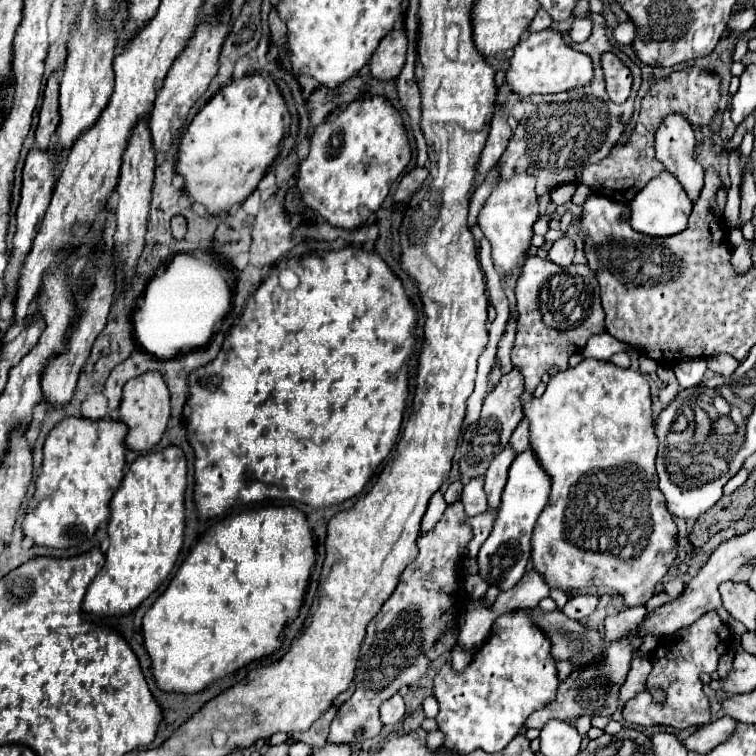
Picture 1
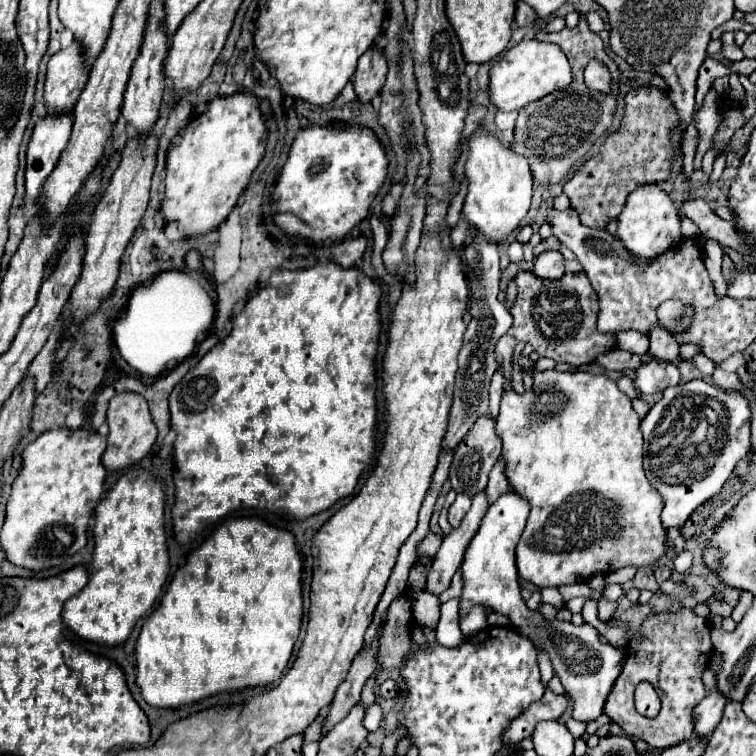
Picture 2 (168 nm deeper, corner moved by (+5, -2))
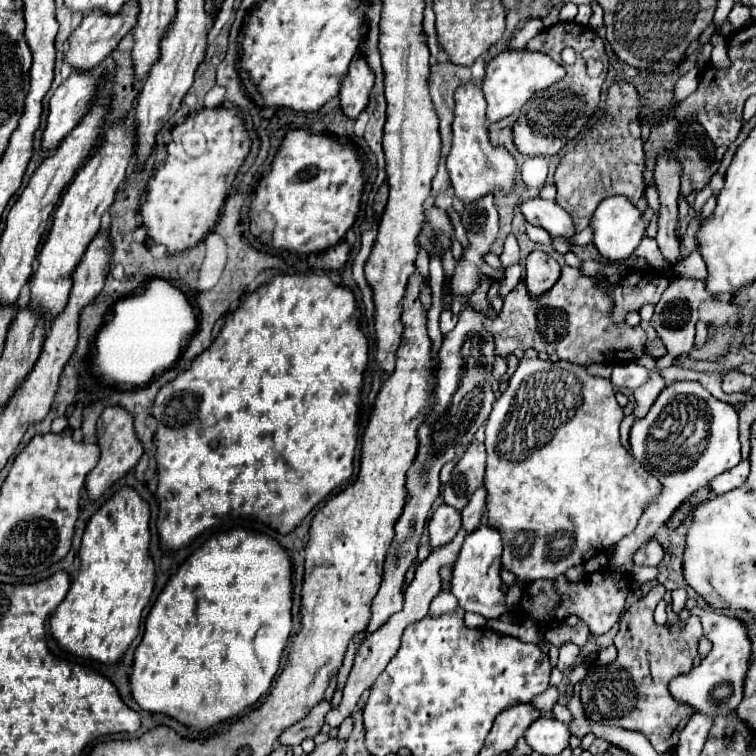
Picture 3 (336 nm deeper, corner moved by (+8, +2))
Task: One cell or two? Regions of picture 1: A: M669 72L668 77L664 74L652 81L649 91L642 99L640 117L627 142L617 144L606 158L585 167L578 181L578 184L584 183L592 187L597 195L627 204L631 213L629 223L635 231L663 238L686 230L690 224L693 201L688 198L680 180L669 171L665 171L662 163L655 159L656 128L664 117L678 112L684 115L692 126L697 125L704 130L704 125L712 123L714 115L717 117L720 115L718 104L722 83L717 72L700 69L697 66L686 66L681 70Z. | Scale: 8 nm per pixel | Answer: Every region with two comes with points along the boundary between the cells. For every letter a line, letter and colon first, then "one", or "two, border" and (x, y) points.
A: two, border (664, 171), (662, 170), (654, 176), (627, 204)

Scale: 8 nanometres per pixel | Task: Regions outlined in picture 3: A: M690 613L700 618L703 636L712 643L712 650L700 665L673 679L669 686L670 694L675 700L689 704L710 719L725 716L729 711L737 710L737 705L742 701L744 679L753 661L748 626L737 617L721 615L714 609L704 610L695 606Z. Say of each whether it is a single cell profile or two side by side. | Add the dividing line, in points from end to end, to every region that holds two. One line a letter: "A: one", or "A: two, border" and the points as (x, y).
A: one

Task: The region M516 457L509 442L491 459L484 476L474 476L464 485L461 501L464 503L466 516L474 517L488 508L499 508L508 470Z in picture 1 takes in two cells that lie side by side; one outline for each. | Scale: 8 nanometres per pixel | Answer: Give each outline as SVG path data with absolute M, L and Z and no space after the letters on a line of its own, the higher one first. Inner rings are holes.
M509 442L504 445L502 451L498 452L498 455L491 459L489 467L486 468L483 477L485 478L484 489L486 490L489 509L499 508L501 496L508 479L508 470L516 457L517 454Z
M474 476L464 485L461 501L464 503L466 516L474 517L488 509L488 498L484 489L485 478Z

